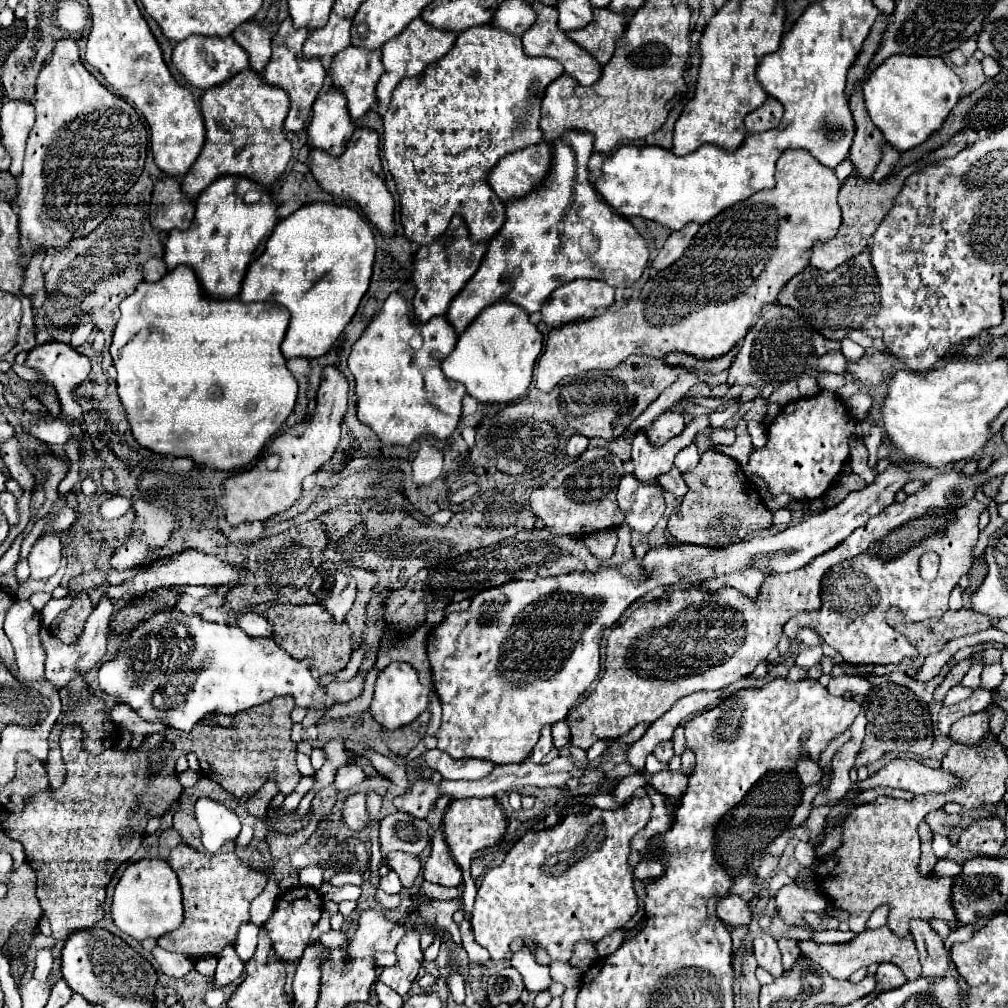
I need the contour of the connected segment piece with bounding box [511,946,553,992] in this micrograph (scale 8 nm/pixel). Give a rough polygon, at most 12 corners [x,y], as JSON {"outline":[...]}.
{"outline":[[529,946],[513,954],[529,992],[543,992],[553,984],[549,968],[535,960]]}

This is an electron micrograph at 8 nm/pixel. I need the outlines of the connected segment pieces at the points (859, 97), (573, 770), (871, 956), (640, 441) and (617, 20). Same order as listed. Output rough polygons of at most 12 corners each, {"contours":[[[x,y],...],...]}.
{"contours":[[[861,82],[849,106],[857,124],[849,152],[853,174],[869,180],[885,138],[871,122]],[[569,756],[499,764],[475,780],[475,798],[521,786],[565,786],[583,766]],[[887,926],[857,934],[847,944],[799,940],[799,956],[831,978],[891,962],[907,980],[921,976],[911,936]],[[709,416],[689,422],[663,448],[651,448],[645,432],[635,434],[633,476],[655,482],[673,468],[677,452],[708,427]],[[593,8],[589,26],[567,36],[601,64],[615,52],[627,18],[611,8]]]}

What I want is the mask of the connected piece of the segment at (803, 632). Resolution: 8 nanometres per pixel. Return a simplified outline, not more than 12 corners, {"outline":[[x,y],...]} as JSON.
{"outline":[[809,628],[797,633],[797,640],[808,646],[820,645],[819,636]]}

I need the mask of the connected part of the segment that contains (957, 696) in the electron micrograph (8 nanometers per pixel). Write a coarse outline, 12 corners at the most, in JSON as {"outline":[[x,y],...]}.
{"outline":[[955,686],[945,696],[943,704],[955,704],[969,698],[975,690]]}

